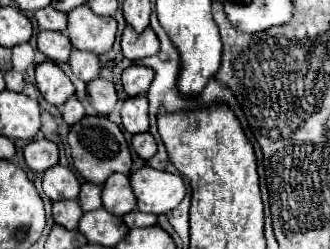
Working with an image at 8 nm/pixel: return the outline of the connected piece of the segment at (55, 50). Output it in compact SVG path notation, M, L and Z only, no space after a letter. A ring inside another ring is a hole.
M39 31L39 45L37 49L47 55L55 63L63 63L69 59L73 45L69 43L69 37L59 31Z

